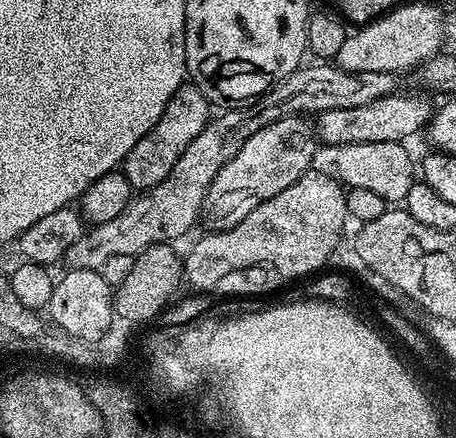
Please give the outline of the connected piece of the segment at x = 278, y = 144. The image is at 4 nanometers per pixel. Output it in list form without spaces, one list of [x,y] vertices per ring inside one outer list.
[[[290,116],[273,121],[244,142],[239,152],[219,170],[211,182],[202,206],[203,222],[208,229],[230,230],[263,204],[283,192],[312,167],[319,140],[304,117]]]

